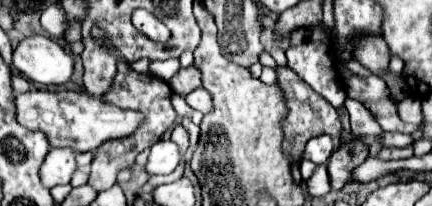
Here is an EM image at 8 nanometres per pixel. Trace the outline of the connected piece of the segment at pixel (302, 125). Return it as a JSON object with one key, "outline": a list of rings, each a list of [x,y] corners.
{"outline":[[[277,68],[277,82],[287,98],[287,108],[289,108],[289,118],[283,122],[285,130],[285,148],[289,148],[293,162],[299,160],[299,152],[305,148],[307,140],[313,136],[329,134],[329,136],[339,136],[341,134],[341,122],[337,116],[337,110],[325,102],[309,84],[305,84],[297,74],[293,74],[289,68]]]}

